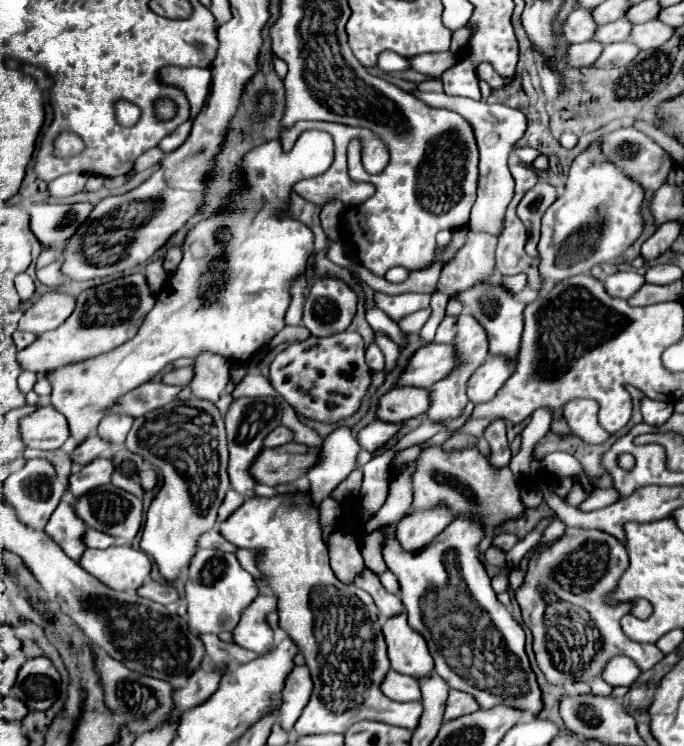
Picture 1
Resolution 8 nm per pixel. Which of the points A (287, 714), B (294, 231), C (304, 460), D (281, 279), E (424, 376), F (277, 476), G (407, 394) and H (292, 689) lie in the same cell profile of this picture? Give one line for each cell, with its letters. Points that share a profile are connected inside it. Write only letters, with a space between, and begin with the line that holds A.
A H
B D
C F
E
G

